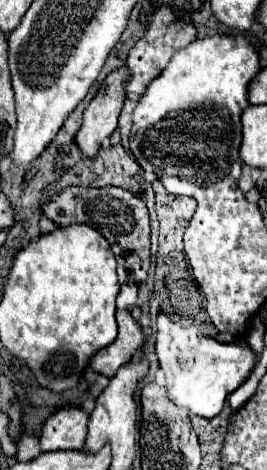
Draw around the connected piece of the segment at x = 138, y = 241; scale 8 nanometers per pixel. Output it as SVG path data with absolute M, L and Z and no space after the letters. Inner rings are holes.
M68 187L42 209L58 227L86 223L98 229L108 239L108 243L112 245L112 253L116 255L120 285L126 283L140 285L146 281L150 267L150 219L142 199L138 199L136 195L132 195L122 187L102 187L102 189Z

